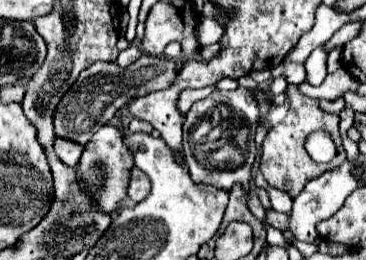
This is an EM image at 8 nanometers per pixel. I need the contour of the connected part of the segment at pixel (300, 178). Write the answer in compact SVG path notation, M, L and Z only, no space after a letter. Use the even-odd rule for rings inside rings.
M289 85L285 95L289 97L289 113L287 117L269 129L269 133L265 135L265 141L263 141L263 159L261 159L261 171L263 171L263 177L265 181L275 187L275 189L281 189L281 191L287 191L291 197L295 197L297 193L301 193L301 189L305 187L307 181L315 179L317 175L329 171L329 169L337 169L343 161L345 161L345 149L343 149L343 141L341 141L341 135L339 135L339 125L337 125L337 115L331 115L331 113L325 113L319 109L317 101L313 101L311 97L305 97L297 91L297 85ZM315 131L327 131L337 147L337 157L325 165L321 163L315 163L307 149L305 149L305 141L311 133Z

